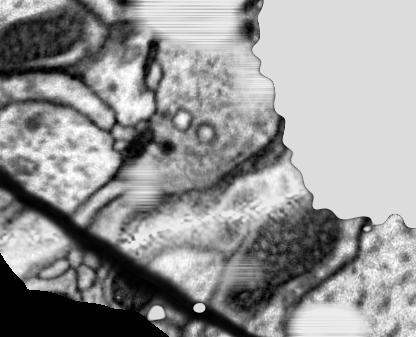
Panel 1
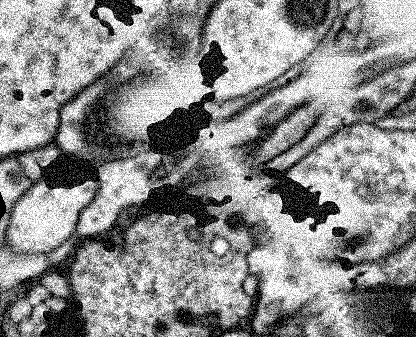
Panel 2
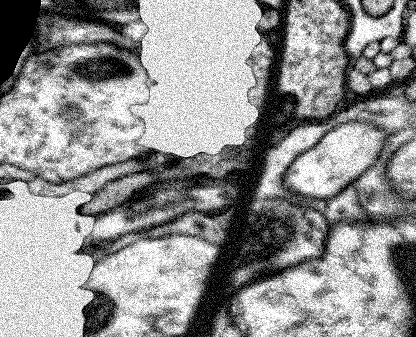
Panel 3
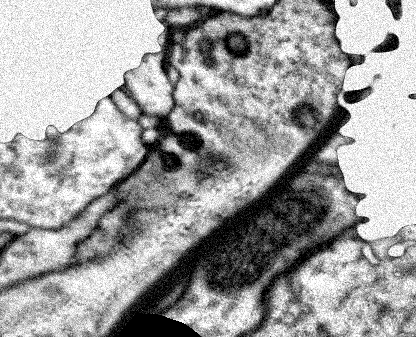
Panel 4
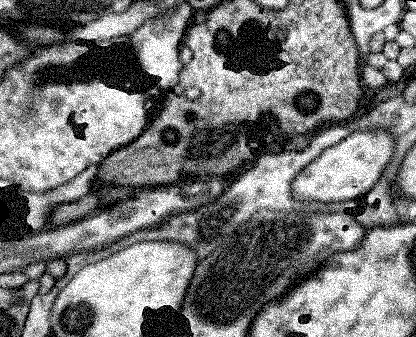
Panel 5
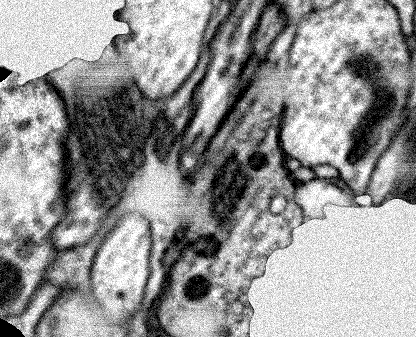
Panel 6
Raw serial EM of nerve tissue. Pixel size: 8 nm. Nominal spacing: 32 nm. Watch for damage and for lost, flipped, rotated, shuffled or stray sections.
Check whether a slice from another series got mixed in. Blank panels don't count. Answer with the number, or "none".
none

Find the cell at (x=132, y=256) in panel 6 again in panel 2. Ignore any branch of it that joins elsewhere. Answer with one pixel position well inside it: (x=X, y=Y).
(x=45, y=215)

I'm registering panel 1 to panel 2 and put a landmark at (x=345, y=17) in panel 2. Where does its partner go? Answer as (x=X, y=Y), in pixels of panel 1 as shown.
(x=93, y=278)

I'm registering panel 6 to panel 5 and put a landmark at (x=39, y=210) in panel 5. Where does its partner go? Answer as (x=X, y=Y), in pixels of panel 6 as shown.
(x=283, y=12)

